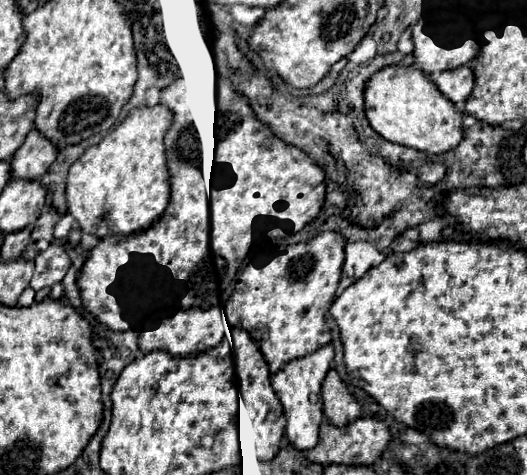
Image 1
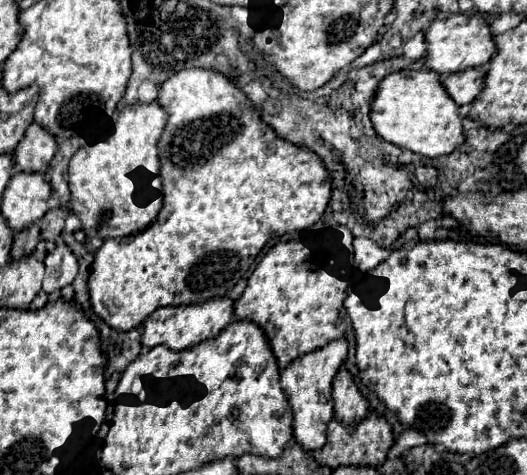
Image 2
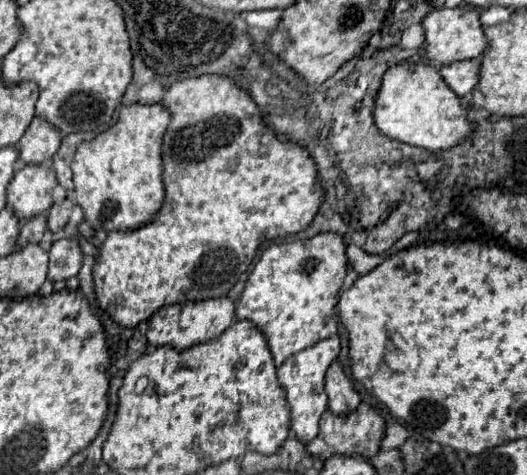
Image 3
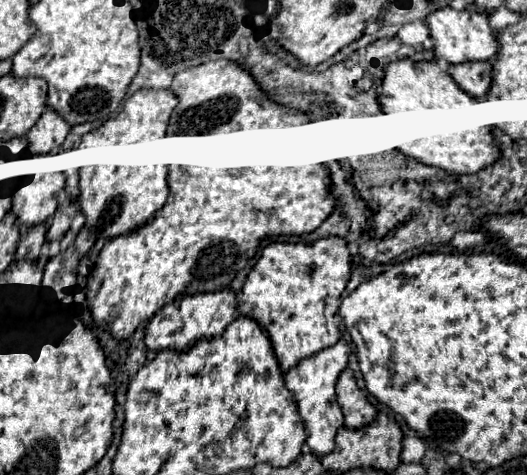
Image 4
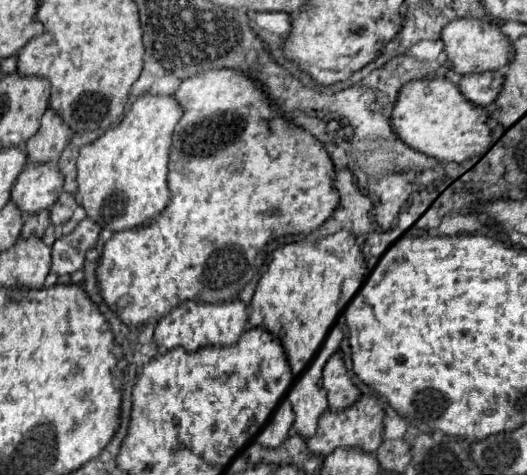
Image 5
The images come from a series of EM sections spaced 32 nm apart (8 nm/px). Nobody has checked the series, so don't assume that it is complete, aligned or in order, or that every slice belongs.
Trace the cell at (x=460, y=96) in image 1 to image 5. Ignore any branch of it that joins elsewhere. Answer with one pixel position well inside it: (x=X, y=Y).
(x=483, y=89)

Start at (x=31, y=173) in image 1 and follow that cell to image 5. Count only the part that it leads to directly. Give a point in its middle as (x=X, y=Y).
(x=49, y=145)

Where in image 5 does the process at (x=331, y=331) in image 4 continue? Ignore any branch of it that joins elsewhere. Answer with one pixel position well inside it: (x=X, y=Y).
(x=307, y=298)

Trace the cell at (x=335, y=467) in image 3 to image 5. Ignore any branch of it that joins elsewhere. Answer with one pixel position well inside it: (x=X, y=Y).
(x=346, y=472)

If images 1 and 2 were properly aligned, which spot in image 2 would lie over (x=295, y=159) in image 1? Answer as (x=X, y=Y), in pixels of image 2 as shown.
(x=298, y=162)

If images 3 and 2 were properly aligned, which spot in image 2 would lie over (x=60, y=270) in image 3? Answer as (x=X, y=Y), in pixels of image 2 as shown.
(x=57, y=277)

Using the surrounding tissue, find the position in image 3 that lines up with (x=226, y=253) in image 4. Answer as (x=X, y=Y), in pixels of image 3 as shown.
(x=227, y=258)

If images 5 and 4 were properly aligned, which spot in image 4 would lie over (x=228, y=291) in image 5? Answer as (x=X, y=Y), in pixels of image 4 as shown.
(x=221, y=277)

